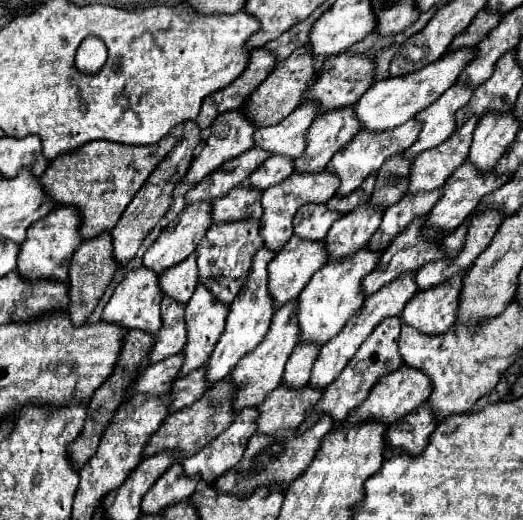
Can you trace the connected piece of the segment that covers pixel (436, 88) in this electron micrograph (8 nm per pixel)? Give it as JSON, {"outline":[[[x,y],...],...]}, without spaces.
{"outline":[[[475,47],[449,51],[447,55],[443,55],[441,59],[429,63],[427,67],[423,67],[419,71],[399,75],[399,77],[389,77],[389,79],[383,79],[383,81],[377,81],[375,85],[371,85],[371,89],[367,93],[363,93],[363,97],[355,105],[355,113],[357,113],[363,129],[387,131],[387,129],[395,129],[395,127],[403,125],[405,121],[413,119],[421,109],[425,109],[425,105],[431,105],[447,87],[451,87],[455,83],[455,79],[465,69],[465,65],[473,61],[475,53],[477,53]]]}

